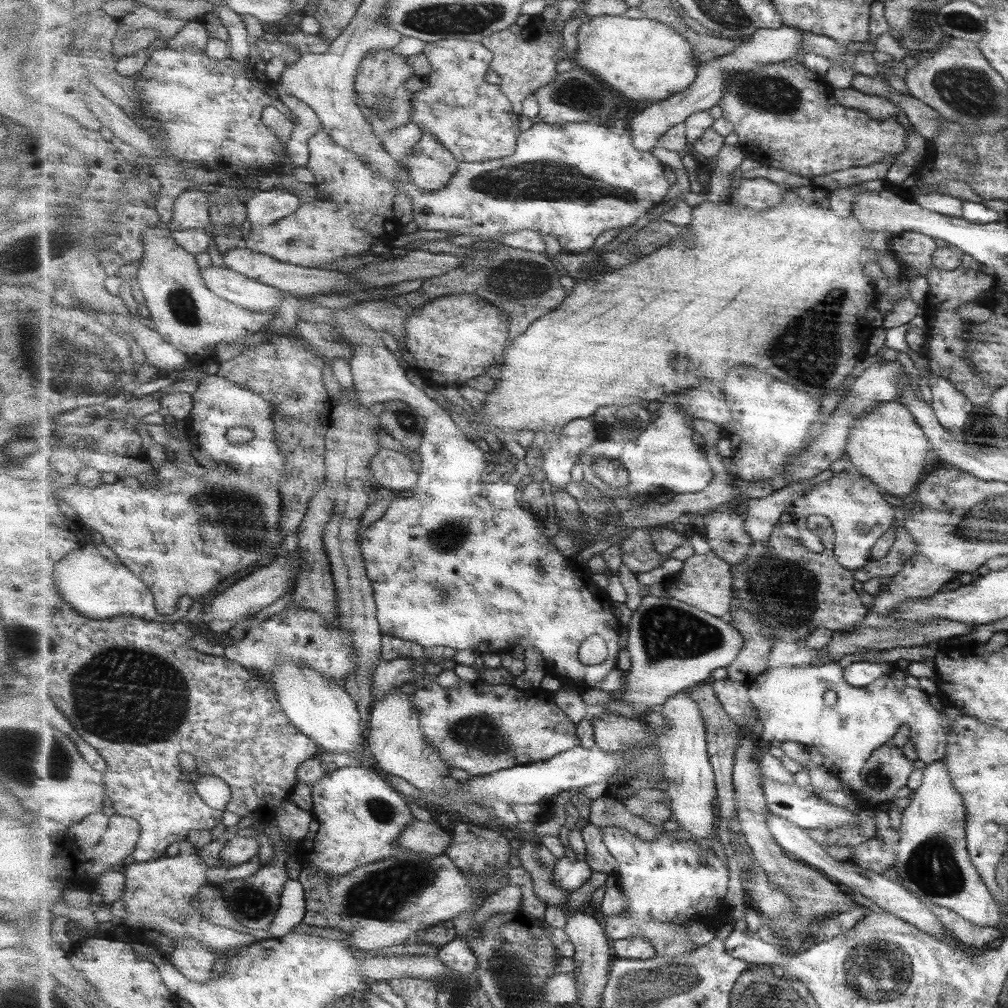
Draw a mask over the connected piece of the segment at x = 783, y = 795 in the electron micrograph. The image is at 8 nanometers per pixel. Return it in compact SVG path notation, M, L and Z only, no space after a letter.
M762 774L764 778L764 791L765 798L767 798L767 806L769 806L770 812L804 828L828 828L833 830L834 828L843 828L843 826L850 826L853 824L859 816L853 811L847 810L845 807L834 806L832 803L821 799L813 795L808 787L799 787L794 784L779 784L770 780Z

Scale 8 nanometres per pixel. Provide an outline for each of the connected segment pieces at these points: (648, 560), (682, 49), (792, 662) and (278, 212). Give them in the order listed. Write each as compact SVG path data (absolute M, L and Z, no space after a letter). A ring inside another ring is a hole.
M641 527L623 541L623 563L633 574L655 570L665 559L654 550L649 529Z
M596 15L582 21L576 38L578 50L573 65L599 76L623 98L633 102L651 100L657 103L685 92L696 81L701 65L685 36L672 26L651 18Z
M777 639L774 642L773 652L769 656L769 667L803 667L813 665L813 662L821 662L821 649L811 649L807 646L799 646L795 640Z
M286 187L258 192L245 203L251 225L260 226L269 226L297 212L302 204L291 189Z

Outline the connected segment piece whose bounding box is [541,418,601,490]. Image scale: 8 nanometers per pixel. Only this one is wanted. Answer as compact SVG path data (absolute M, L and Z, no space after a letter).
M592 418L568 422L562 433L543 451L542 471L555 489L566 489L581 453L600 440L601 427Z

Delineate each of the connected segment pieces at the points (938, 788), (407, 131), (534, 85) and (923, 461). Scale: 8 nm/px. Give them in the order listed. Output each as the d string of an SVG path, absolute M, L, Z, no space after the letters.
M939 759L926 765L923 769L922 783L914 791L909 806L903 812L901 825L898 829L900 836L896 847L896 861L894 868L898 878L910 891L920 898L928 898L931 902L953 911L961 918L967 919L977 926L997 927L1000 922L1000 910L991 898L984 882L969 860L964 841L965 807L961 796L951 784L945 763Z
M411 121L400 128L390 128L382 140L389 154L392 154L393 158L401 161L401 164L407 167L406 160L411 156L424 133L424 130L417 123Z
M555 3L547 4L543 12L537 15L537 34L521 38L522 35L515 35L506 29L482 40L482 44L493 52L490 70L501 78L502 83L499 86L520 116L523 102L557 77L559 60L555 56L563 50L563 39L562 29L555 28L554 20L557 20L557 6Z
M901 401L884 402L866 410L851 425L846 444L850 467L869 477L887 493L903 498L913 494L929 471L932 444L916 416Z

